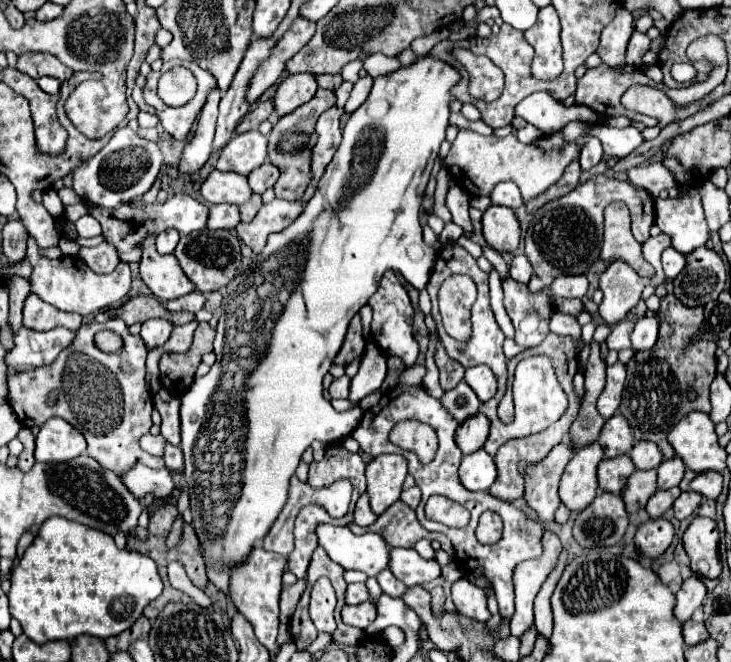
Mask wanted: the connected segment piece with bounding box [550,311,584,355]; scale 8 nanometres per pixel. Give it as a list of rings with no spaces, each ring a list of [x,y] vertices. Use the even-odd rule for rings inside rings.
[[[558,311],[552,313],[552,319],[550,319],[550,331],[556,333],[556,335],[566,335],[566,337],[572,337],[574,343],[576,343],[576,351],[580,355],[584,343],[580,339],[580,325],[576,321],[576,317],[572,315],[562,315]]]

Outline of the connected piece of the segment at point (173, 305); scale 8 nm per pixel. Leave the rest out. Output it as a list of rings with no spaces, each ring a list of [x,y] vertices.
[[[194,291],[190,295],[184,295],[180,299],[174,301],[166,301],[166,309],[168,311],[190,311],[190,313],[198,313],[204,305],[204,295]]]

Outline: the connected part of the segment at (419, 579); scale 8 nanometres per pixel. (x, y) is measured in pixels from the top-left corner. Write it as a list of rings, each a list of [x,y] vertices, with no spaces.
[[[392,549],[390,551],[390,571],[406,587],[424,585],[440,577],[440,565],[434,559],[424,559],[416,549]]]

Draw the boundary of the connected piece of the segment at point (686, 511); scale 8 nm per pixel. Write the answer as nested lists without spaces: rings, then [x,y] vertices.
[[[682,493],[676,501],[674,501],[674,517],[676,519],[686,519],[688,515],[692,515],[696,509],[698,509],[698,505],[700,505],[700,501],[702,501],[702,495],[700,493]]]

